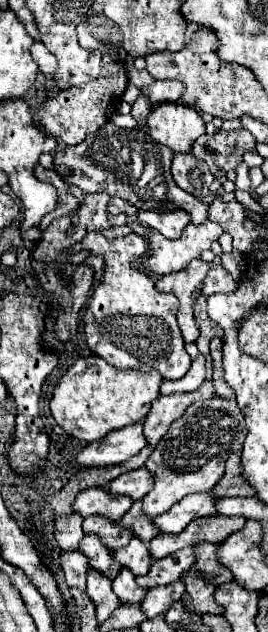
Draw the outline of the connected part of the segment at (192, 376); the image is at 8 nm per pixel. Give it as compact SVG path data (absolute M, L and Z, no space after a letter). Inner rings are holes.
M185 343L185 351L191 357L191 369L181 377L179 381L163 381L161 383L161 395L173 395L173 393L189 393L199 389L199 385L205 381L205 357L199 353L199 349L193 343Z

